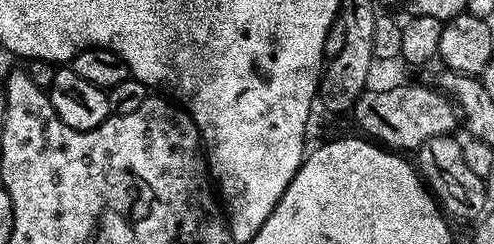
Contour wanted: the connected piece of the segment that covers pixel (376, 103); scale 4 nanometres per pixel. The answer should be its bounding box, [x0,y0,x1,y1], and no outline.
[352,84,460,152]

